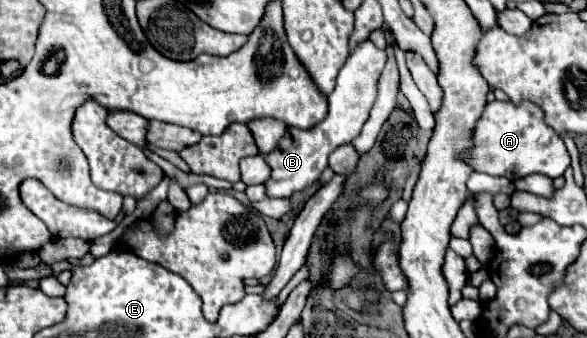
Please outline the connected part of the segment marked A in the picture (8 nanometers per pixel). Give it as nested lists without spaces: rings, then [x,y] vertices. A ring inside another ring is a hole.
[[[492,101],[484,107],[482,117],[474,125],[472,131],[472,147],[460,155],[464,163],[468,163],[474,171],[506,177],[512,183],[520,177],[540,173],[550,179],[562,177],[570,167],[570,155],[562,143],[562,139],[554,133],[552,127],[544,123],[542,111],[530,101]]]

